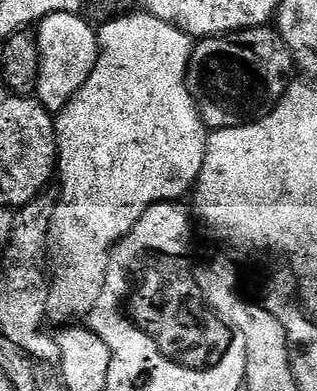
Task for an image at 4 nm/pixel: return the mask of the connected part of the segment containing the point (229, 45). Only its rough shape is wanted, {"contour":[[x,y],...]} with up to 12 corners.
{"contour":[[280,32],[194,43],[188,82],[210,129],[274,112],[295,65]]}

